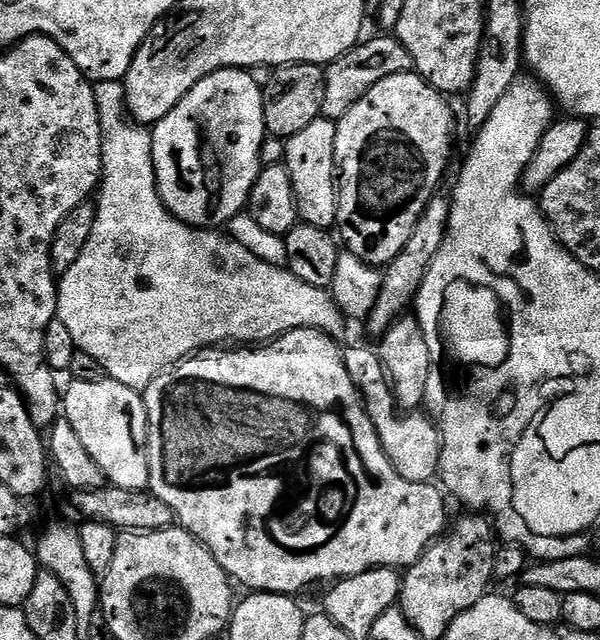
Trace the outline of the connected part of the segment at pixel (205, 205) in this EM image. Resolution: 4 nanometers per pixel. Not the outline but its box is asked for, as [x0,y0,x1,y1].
[152,69,266,229]

